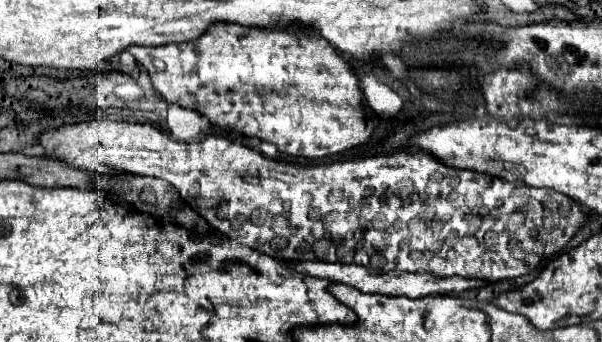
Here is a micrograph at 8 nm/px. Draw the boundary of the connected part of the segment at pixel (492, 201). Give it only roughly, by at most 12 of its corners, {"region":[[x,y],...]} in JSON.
{"region":[[113,120],[43,156],[165,178],[281,260],[497,282],[585,224],[395,152],[301,168]]}

